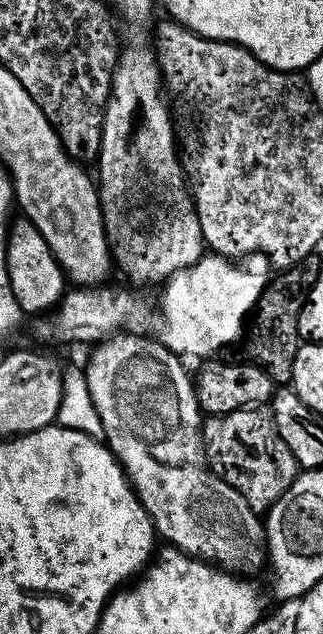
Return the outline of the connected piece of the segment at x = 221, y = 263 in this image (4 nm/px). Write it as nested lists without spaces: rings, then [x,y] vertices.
[[[207,253],[204,254],[193,266],[185,267],[174,272],[174,274],[168,277],[164,284],[164,287],[166,287],[161,297],[161,313],[160,309],[159,312],[154,311],[153,314],[150,315],[149,319],[142,324],[141,332],[153,334],[156,337],[156,340],[160,341],[161,345],[168,347],[169,350],[181,357],[187,357],[187,355],[189,355],[191,357],[206,356],[205,358],[208,358],[213,355],[211,353],[219,350],[231,341],[236,342],[244,330],[246,317],[252,312],[252,308],[256,305],[259,295],[262,293],[267,284],[267,277],[264,277],[264,275],[255,267],[251,267],[247,270],[233,264],[235,263],[230,258],[227,258],[222,254],[211,253],[210,255],[210,253]]]

